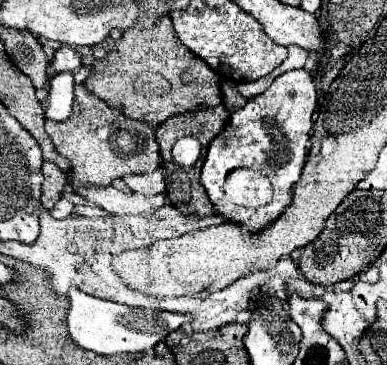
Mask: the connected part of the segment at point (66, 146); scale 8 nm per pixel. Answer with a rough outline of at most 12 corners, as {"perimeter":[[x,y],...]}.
{"perimeter":[[75,85],[47,121],[73,191],[163,163],[155,129]]}

